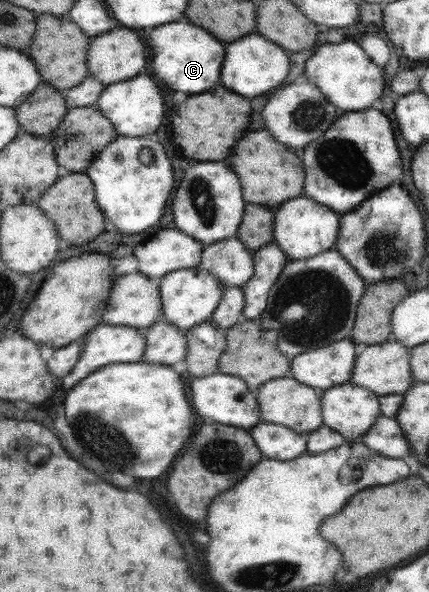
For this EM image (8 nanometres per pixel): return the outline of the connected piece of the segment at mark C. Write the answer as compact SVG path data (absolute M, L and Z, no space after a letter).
M168 23L154 27L146 43L148 51L148 71L152 71L156 81L166 85L172 91L180 93L202 93L218 81L222 45L204 29L198 29L190 23Z

